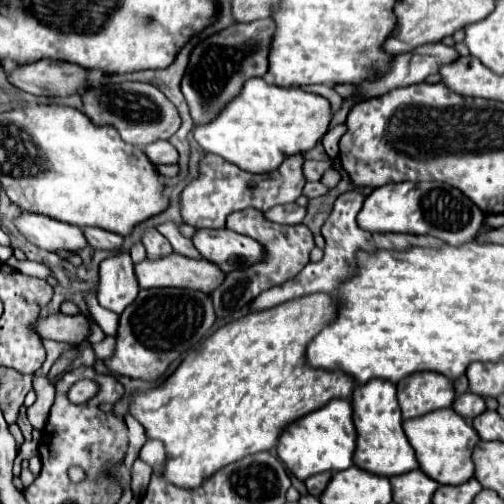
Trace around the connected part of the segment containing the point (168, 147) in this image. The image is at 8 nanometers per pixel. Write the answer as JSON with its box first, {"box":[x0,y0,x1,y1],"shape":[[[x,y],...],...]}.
{"box":[145,141,179,165],"shape":[[[155,141],[145,147],[145,155],[151,159],[153,165],[171,165],[179,161],[177,149],[169,141]]]}

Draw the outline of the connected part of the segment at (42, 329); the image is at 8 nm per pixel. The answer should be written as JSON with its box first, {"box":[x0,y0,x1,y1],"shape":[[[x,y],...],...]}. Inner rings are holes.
{"box":[35,315,91,345],"shape":[[[51,315],[43,321],[35,321],[35,331],[43,339],[53,339],[69,345],[81,345],[91,335],[91,325],[85,315]]]}

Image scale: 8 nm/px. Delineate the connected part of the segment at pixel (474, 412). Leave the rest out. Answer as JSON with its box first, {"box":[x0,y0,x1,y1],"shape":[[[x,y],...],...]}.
{"box":[453,393,485,419],"shape":[[[463,393],[463,395],[455,397],[453,409],[465,419],[473,419],[485,411],[485,401],[483,401],[483,397],[479,397],[475,393]]]}

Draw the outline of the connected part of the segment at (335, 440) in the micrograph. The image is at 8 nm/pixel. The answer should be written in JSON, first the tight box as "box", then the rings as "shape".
{"box":[277,399,355,481],"shape":[[[347,399],[329,401],[325,407],[303,415],[289,423],[277,441],[277,455],[285,467],[301,481],[321,471],[343,471],[351,467],[351,455],[355,451],[355,425],[351,417],[353,409]]]}

